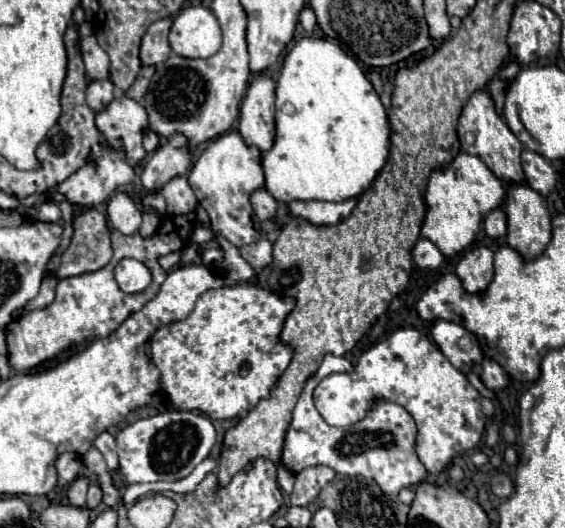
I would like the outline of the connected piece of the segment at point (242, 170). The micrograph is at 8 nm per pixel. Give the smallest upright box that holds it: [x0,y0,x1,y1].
[187,130,263,246]

